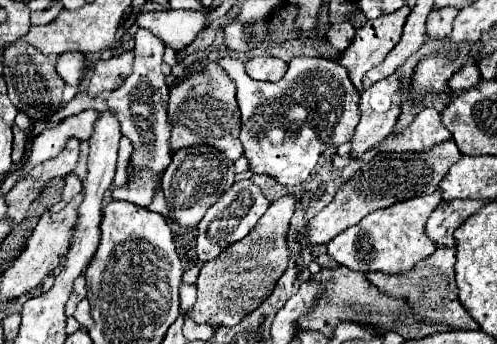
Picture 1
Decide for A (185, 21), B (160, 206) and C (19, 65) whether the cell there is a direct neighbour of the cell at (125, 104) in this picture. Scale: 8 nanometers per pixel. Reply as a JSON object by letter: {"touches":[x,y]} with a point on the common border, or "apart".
{"A":{"touches":[154,35]},"B":{"touches":[153,195]},"C":{"touches":[55,113]}}

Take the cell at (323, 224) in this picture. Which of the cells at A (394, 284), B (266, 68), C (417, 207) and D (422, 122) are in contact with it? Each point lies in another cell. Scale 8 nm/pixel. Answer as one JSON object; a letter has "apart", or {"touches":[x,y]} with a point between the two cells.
{"A":"apart","B":"apart","C":{"touches":[382,208]},"D":{"touches":[416,150]}}

